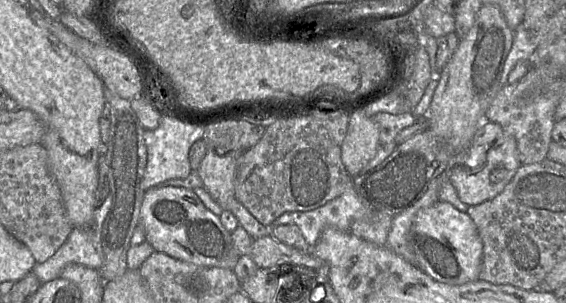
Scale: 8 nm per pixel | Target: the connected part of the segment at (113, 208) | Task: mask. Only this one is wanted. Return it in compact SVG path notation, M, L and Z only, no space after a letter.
M104 87L105 102L110 106L110 136L107 144L102 143L102 156L98 164L98 184L95 192L96 209L89 226L74 228L66 242L43 263L35 263L33 273L41 285L61 277L62 271L70 264L79 264L98 270L102 280L113 281L128 270L126 268L126 254L130 247L130 240L136 226L139 224L140 209L145 191L141 188L141 181L145 173L147 162L147 150L144 142L144 128L142 127L131 104L116 93Z

